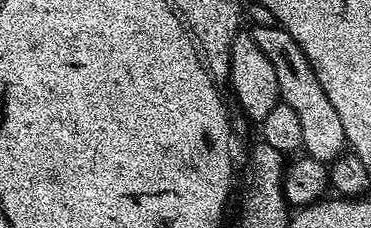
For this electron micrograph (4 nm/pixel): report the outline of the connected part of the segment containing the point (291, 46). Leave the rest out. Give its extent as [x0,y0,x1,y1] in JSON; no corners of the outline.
[250,26,345,164]

